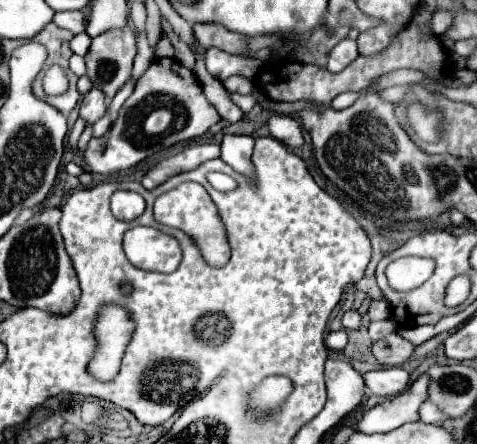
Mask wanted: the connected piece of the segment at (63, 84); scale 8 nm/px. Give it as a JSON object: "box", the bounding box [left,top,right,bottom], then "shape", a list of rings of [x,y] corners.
{"box":[43,66,67,96],"shape":[[[51,66],[45,76],[43,76],[43,90],[49,96],[57,96],[63,94],[67,90],[67,76],[59,66]]]}

